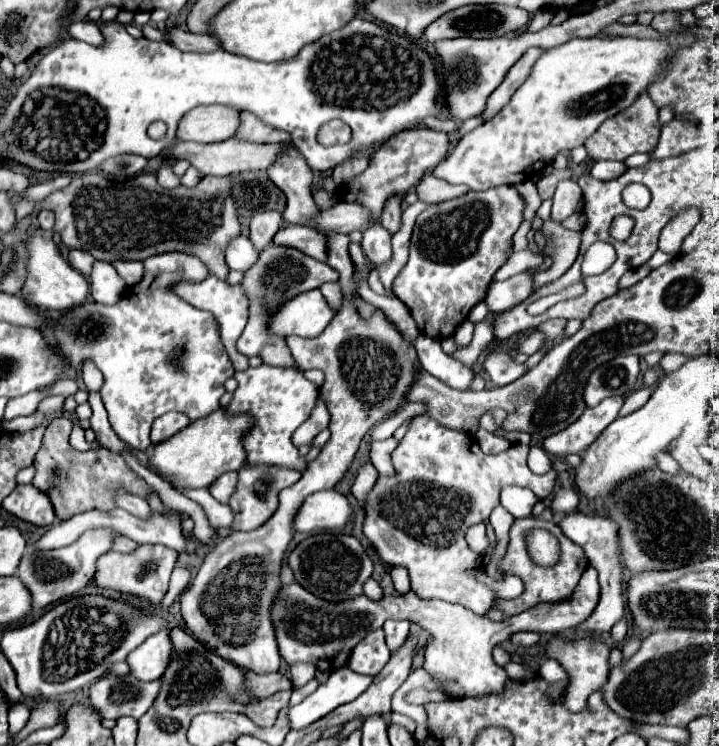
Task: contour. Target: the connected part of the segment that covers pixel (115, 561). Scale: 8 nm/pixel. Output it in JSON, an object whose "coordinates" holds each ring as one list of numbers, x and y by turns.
{"coordinates":[[142,544,130,554,120,554,120,552,108,552,98,558,98,570,96,570,96,584,120,592,128,592,140,598,148,598,152,604,160,604,166,590,168,590,168,580,172,574,172,568,178,560,176,550,168,550,166,546,154,546,154,544]]}

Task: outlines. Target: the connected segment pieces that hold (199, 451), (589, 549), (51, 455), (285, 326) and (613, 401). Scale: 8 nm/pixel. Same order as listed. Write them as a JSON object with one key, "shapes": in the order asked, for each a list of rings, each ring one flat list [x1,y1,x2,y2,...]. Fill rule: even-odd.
{"shapes":[[[216,410,210,416,192,422,172,438,150,446,146,450,148,464,156,468,164,482,180,492,192,488,208,488,216,478,226,472,238,470,246,462,240,438,248,430,248,426,252,426,252,418,248,418,246,414,228,416,224,414,224,410]],[[572,512,560,520,560,528,574,544,578,544,584,550,588,562,598,570,598,580,600,580,600,600,598,600,594,612,576,630,578,632,596,632,596,634,610,632,612,626,624,616,624,608,626,608,624,584,622,584,624,578,622,578,620,548,618,548,618,526,606,516,590,516,590,514]],[[64,416,54,420,46,428,46,434,42,438,42,448,34,460,36,476,32,484,50,496,56,516,60,520,68,520,74,514,80,514,86,510,104,510,104,512,112,510,114,508,112,494,118,488,124,488,126,492,142,498,150,492,150,486,146,486,146,482,136,474,132,474,132,470,124,464,120,454,110,452,106,448,98,448,90,452,74,450,68,442,68,434,72,432,72,426,74,422]],[[310,290,286,302,270,320,272,334,288,338,290,334,312,338,320,336,334,318,336,310,328,306,320,290]],[[612,396,602,400,596,408,586,408,584,414,574,424,560,430,558,434,544,438,542,448,550,456,560,458,574,452,584,452,618,418,622,402,624,402,622,396]]]}

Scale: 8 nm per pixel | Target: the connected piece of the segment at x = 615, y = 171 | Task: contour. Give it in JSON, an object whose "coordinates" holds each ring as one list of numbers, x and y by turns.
{"coordinates":[[594,162,588,172,596,180,614,180,626,172,626,164,624,162]]}

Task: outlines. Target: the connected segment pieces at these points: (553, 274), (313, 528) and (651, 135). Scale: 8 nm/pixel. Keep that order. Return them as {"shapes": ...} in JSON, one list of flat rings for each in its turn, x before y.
{"shapes":[[[554,218,544,220,542,236,546,240,546,254,552,258,552,266,544,272,538,270,532,274,532,292,536,292,548,282,558,280,574,264,580,248,580,232,564,228]],[[322,490,310,494,298,508,292,528,296,532,320,532,342,528,350,518,350,504,346,496,336,490]],[[640,94,640,98,636,98,636,102,632,106,628,106,628,110,608,118,604,122,604,126,600,126,584,142,584,146,592,160,626,160,628,156,636,154,636,152,652,152,658,144,658,136,660,136,658,108,648,98,648,94]]]}

